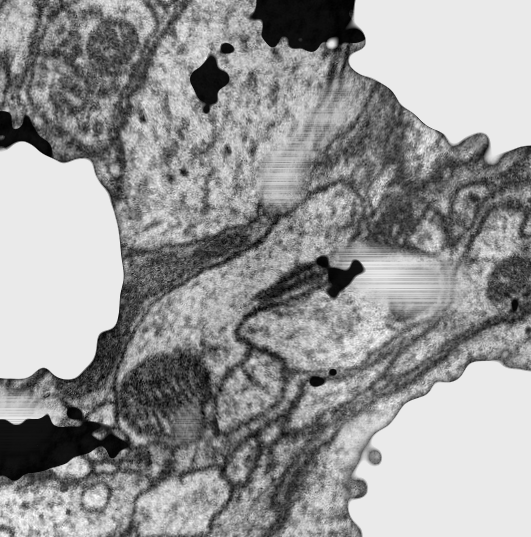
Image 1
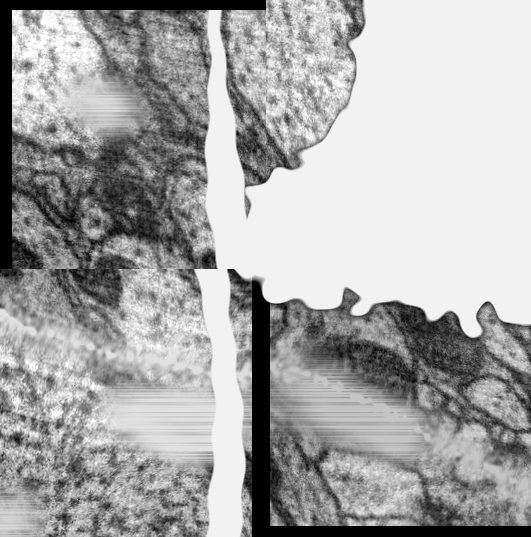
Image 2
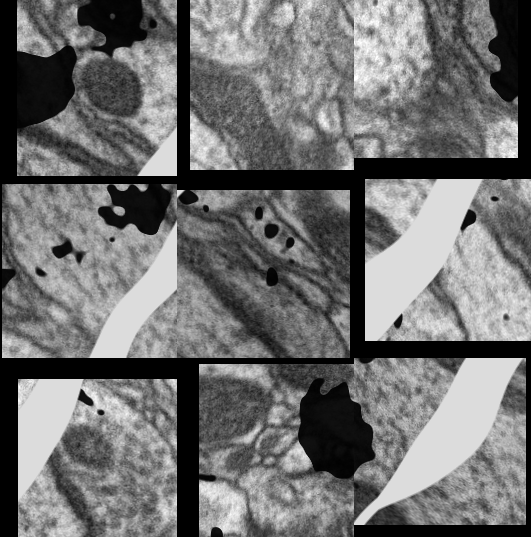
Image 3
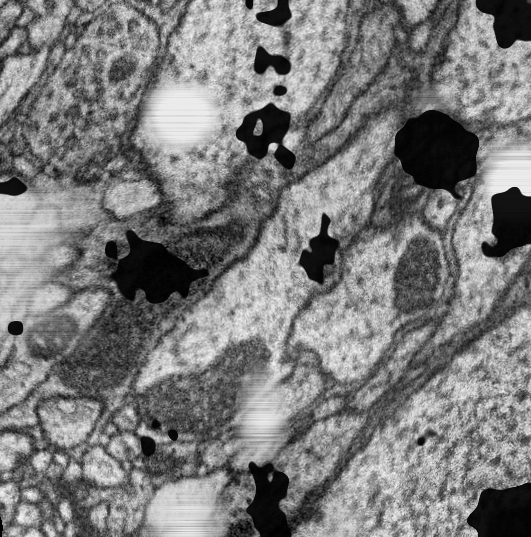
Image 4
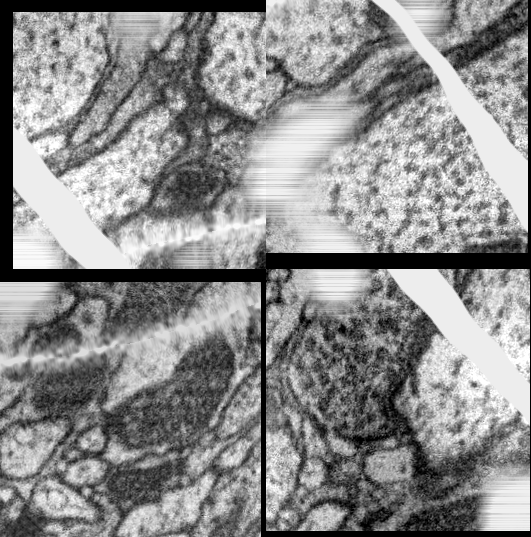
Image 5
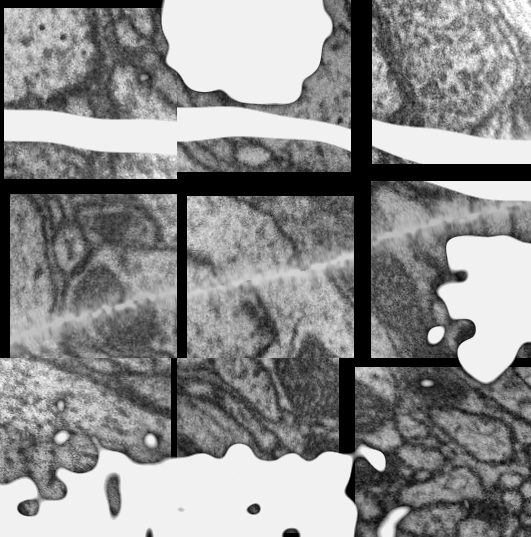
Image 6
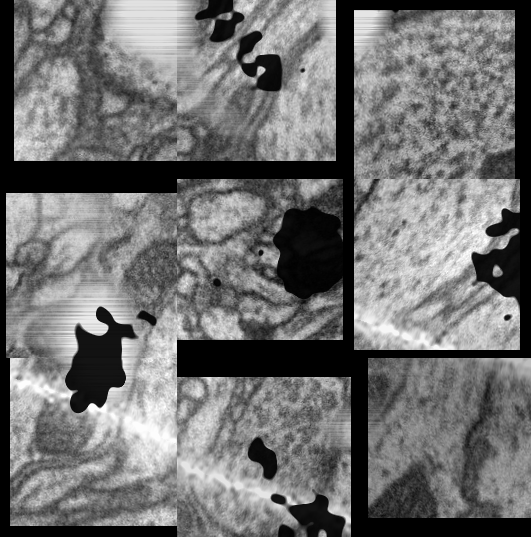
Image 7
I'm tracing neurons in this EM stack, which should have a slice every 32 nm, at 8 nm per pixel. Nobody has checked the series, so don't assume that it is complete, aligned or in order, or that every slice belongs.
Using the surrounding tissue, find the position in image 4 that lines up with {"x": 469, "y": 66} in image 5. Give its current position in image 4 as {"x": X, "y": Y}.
{"x": 479, "y": 344}

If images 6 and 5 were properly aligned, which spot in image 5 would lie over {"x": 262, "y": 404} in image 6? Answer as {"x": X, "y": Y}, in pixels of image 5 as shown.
{"x": 241, "y": 419}

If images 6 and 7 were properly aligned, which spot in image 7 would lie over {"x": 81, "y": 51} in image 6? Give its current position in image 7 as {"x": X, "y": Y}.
{"x": 108, "y": 53}

